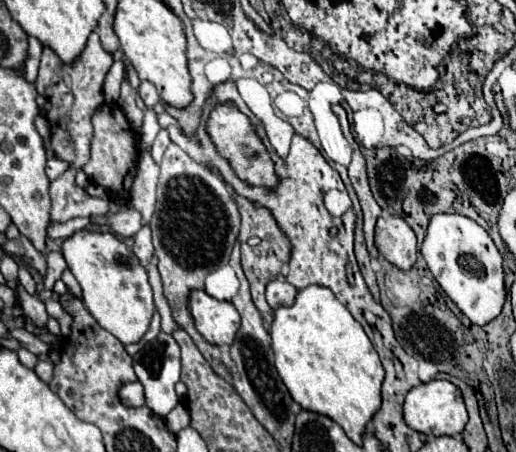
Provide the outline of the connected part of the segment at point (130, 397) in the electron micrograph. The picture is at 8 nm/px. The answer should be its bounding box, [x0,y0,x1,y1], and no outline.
[118,381,146,407]

